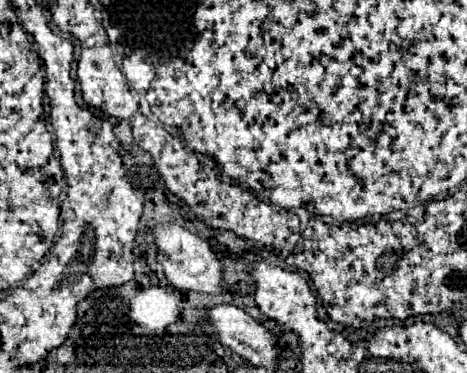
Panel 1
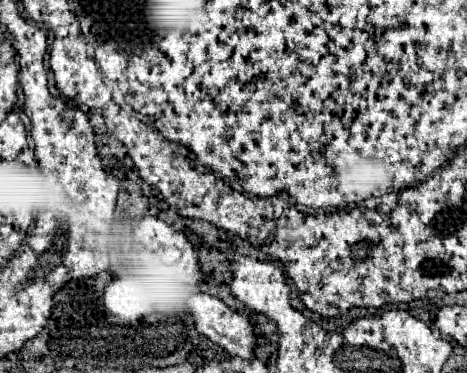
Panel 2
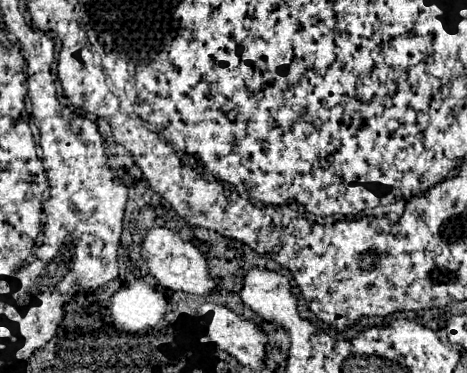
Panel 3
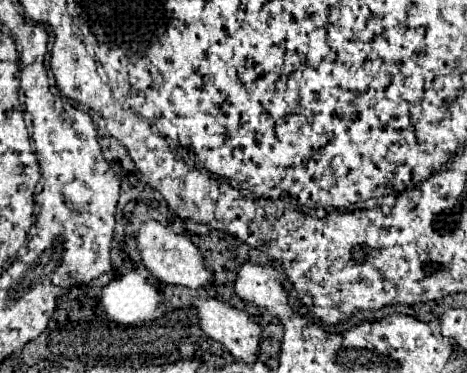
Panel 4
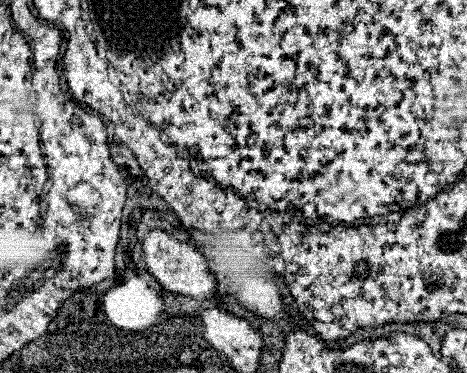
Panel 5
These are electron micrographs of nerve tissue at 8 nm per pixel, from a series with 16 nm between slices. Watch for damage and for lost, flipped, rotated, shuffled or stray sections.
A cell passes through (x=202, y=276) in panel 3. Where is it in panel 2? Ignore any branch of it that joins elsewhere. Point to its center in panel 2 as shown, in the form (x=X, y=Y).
(x=167, y=255)

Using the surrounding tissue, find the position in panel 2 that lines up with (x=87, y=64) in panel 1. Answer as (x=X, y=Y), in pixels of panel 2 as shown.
(x=60, y=54)

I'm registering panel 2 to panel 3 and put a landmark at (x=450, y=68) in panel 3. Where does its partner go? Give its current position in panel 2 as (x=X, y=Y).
(x=443, y=60)

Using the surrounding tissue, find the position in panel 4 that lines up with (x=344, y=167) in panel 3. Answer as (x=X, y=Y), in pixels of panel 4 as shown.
(x=336, y=159)

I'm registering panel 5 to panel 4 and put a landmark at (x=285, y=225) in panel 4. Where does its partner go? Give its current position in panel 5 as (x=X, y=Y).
(x=289, y=237)

